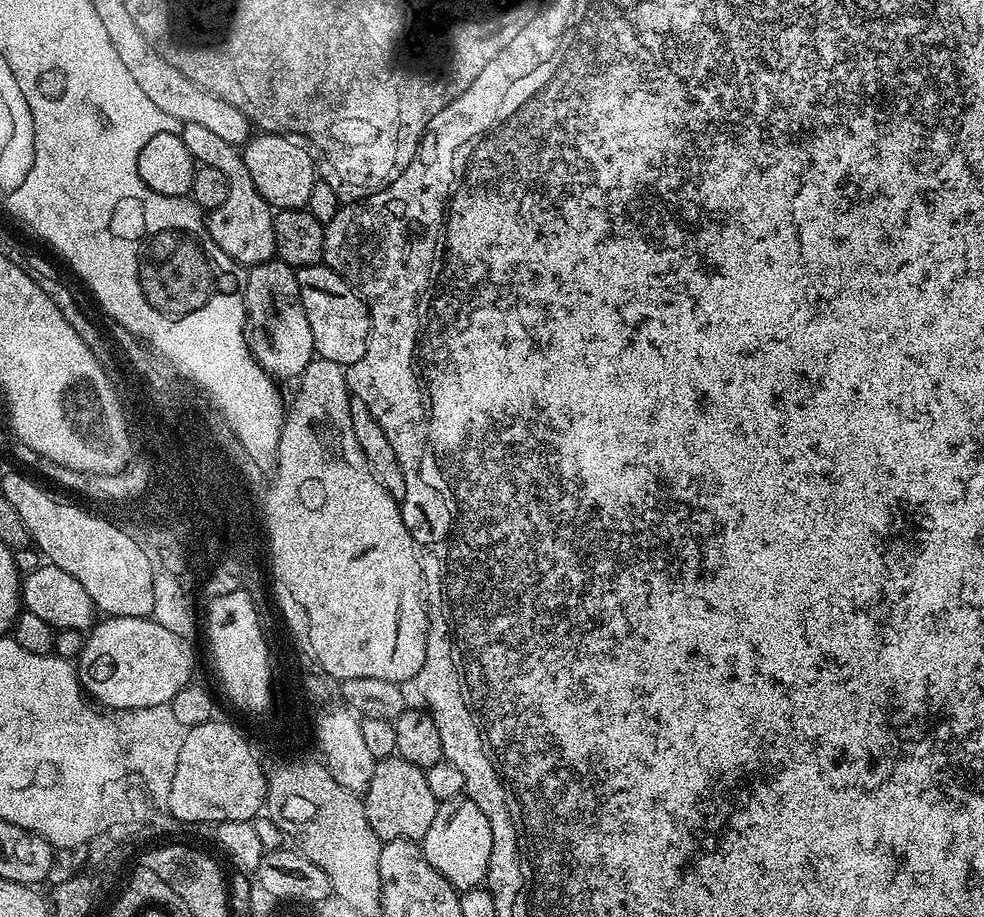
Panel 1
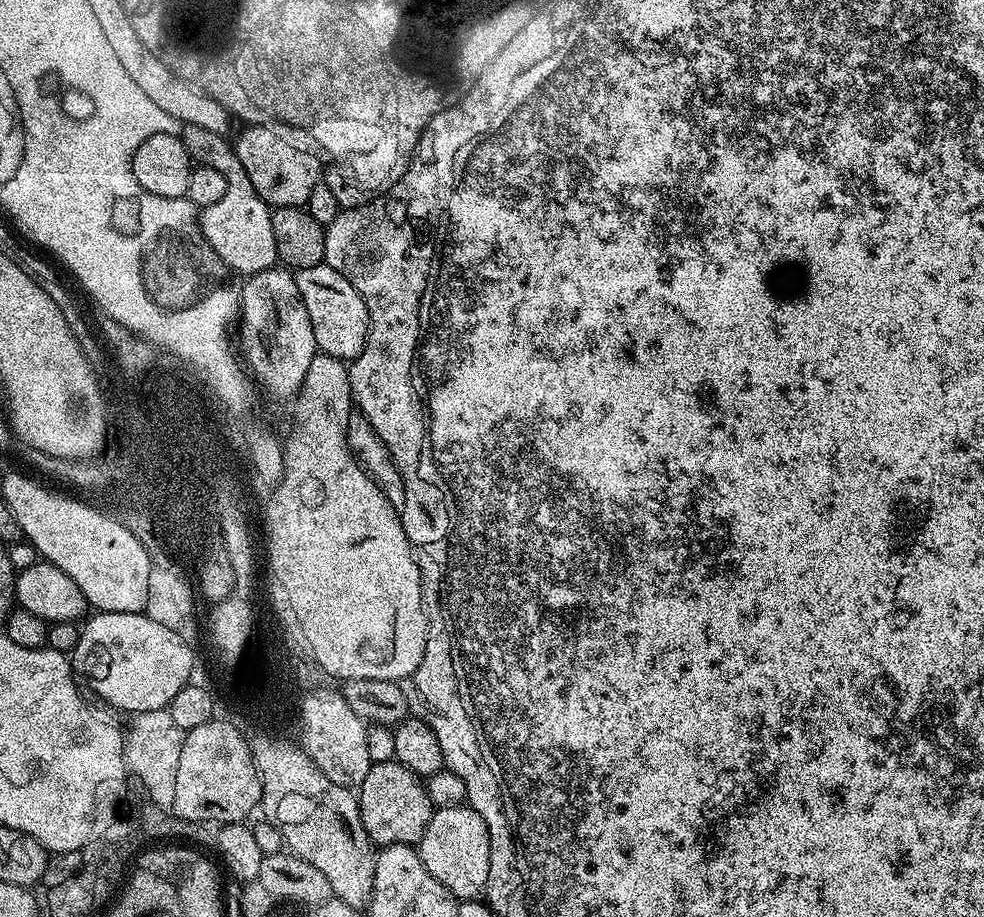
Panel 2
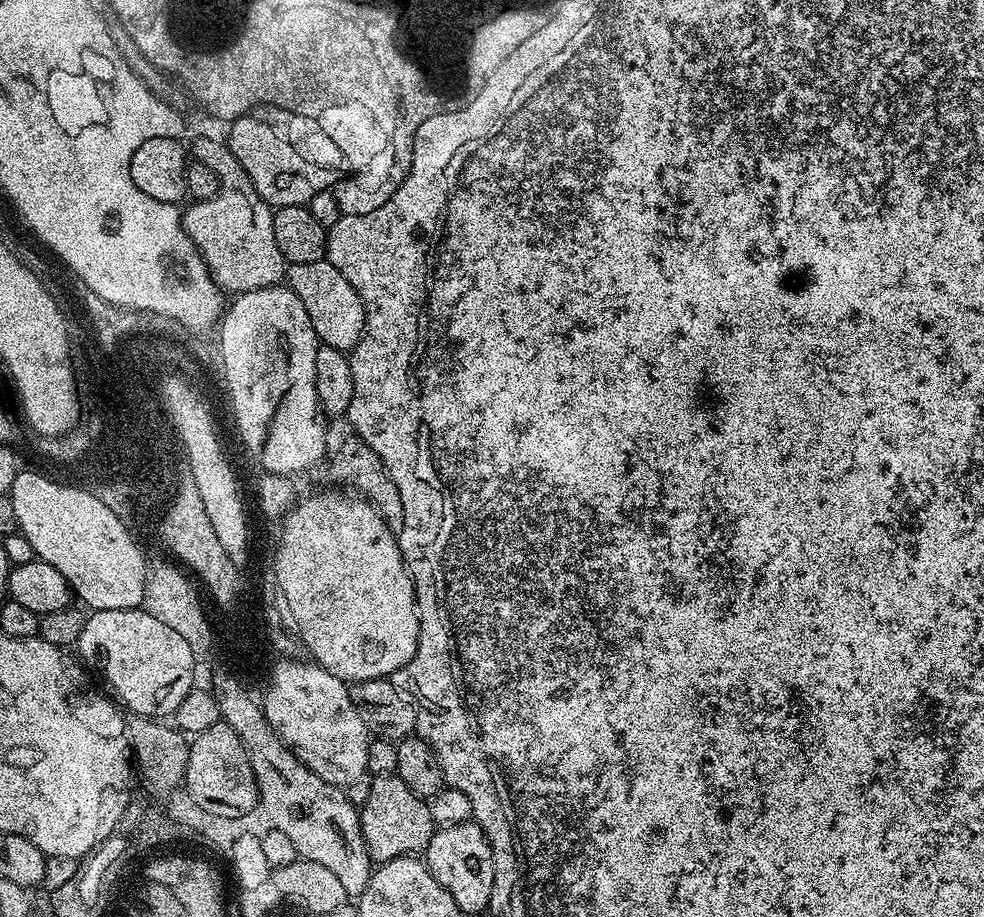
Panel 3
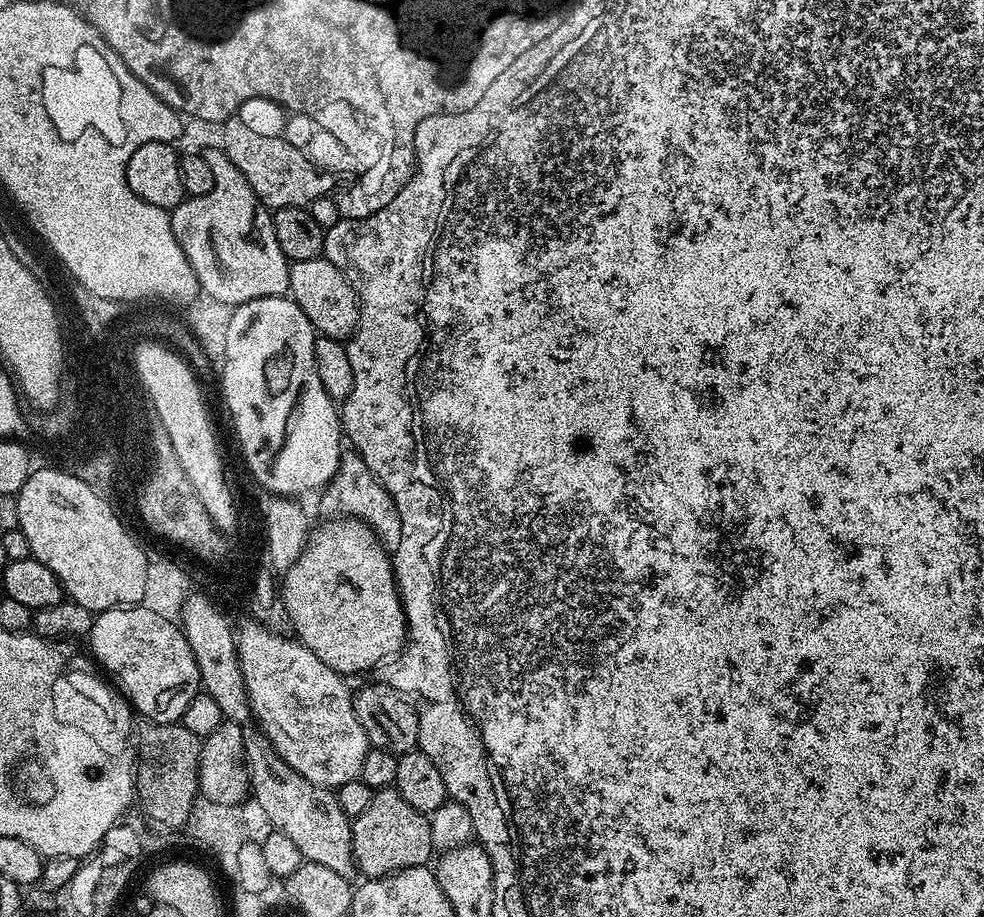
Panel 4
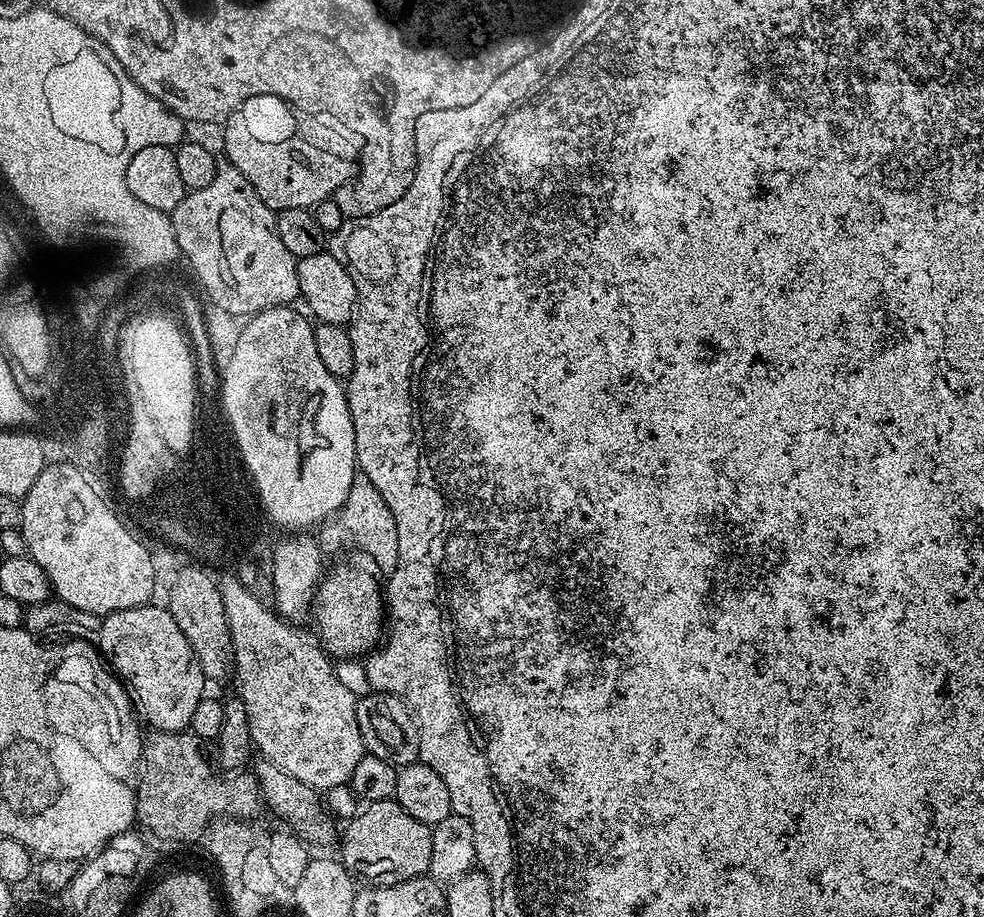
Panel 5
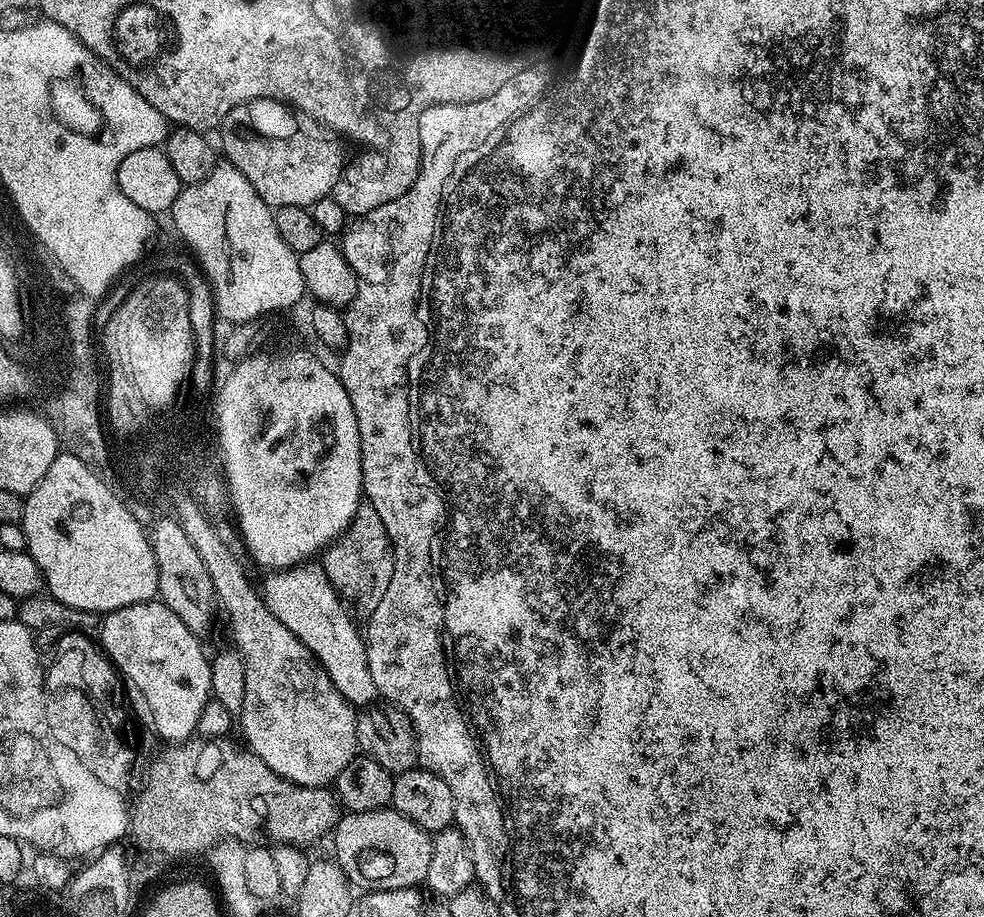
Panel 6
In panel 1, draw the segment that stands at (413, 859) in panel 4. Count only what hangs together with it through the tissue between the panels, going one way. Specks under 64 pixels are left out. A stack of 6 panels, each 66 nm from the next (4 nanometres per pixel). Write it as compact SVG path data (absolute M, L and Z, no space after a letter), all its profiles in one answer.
M390 755L384 760L377 760L374 774L370 778L368 791L363 793L366 822L370 822L370 830L382 842L386 840L423 841L426 830L430 830L430 822L434 822L437 801L430 794L430 782L425 769L414 766L414 762L406 762L398 755Z

